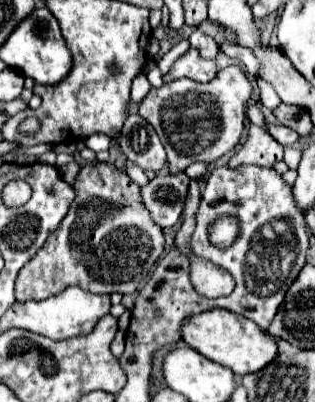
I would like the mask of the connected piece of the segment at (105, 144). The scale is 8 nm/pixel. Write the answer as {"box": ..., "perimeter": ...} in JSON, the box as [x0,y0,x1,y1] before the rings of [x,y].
{"box":[85,135,111,151],"perimeter":[[[109,135],[89,137],[89,139],[85,139],[85,145],[87,145],[91,151],[105,151],[105,149],[109,149],[109,145],[111,145],[111,137],[109,137]]]}

